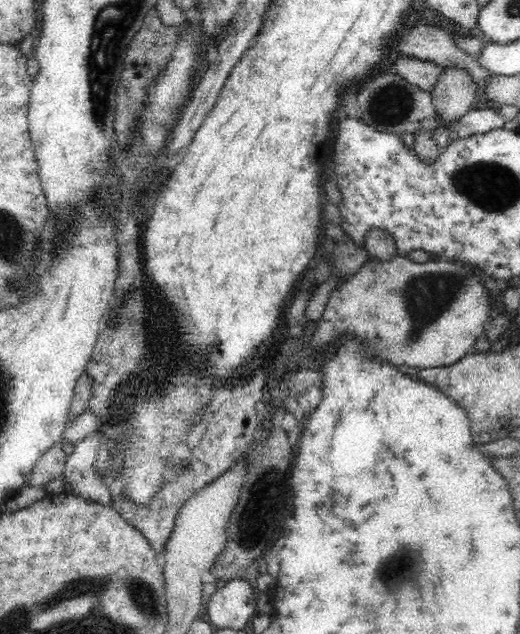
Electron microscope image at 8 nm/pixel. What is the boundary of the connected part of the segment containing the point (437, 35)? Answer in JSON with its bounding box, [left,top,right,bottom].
[395,25,491,93]

